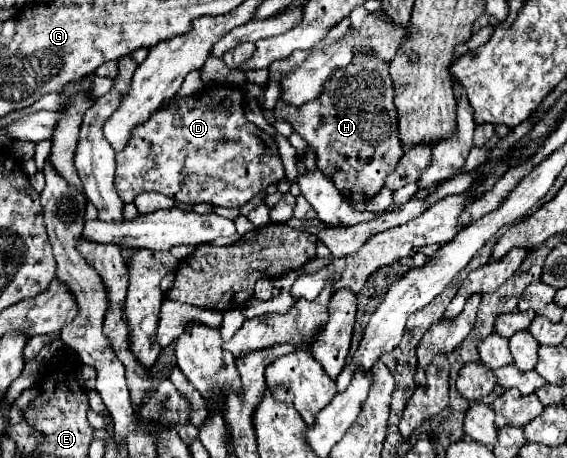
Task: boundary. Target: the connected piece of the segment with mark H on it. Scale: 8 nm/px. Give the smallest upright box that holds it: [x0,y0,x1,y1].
[274,57,404,203]

